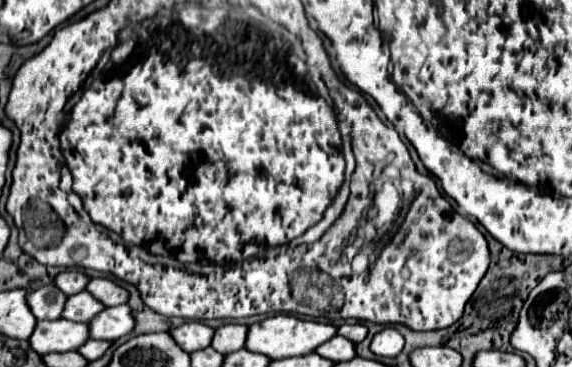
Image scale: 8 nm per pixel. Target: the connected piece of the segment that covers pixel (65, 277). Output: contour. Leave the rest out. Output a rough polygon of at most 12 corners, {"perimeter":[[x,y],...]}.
{"perimeter":[[64,270],[54,286],[66,296],[84,290],[88,276],[78,270]]}

